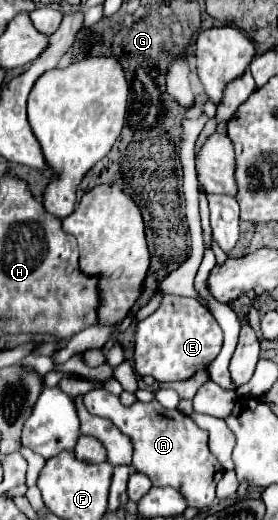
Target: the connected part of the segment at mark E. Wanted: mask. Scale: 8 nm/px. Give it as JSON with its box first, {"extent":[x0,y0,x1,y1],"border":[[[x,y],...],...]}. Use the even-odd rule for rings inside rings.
{"extent":[135,295,223,381],"border":[[[165,295],[161,299],[161,305],[157,307],[155,313],[151,313],[147,319],[137,323],[137,333],[135,333],[135,371],[145,377],[151,375],[155,381],[185,381],[193,377],[197,371],[207,369],[209,363],[219,355],[223,345],[223,331],[217,323],[217,319],[203,307],[199,301],[191,297],[181,297],[181,295]]]}

